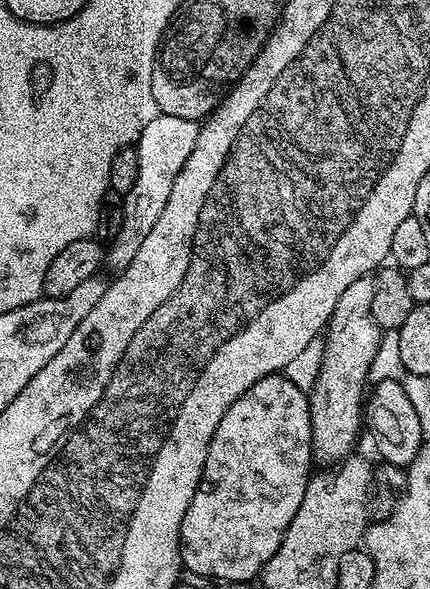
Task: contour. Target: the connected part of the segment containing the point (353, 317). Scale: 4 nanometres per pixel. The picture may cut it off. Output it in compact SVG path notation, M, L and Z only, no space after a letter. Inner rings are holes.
M369 274L357 277L353 285L348 285L325 328L319 372L309 392L311 453L316 464L323 463L319 465L338 465L356 450L359 427L361 431L365 419L365 388L369 383L373 357L377 357L381 334L373 321L374 284L374 274Z

